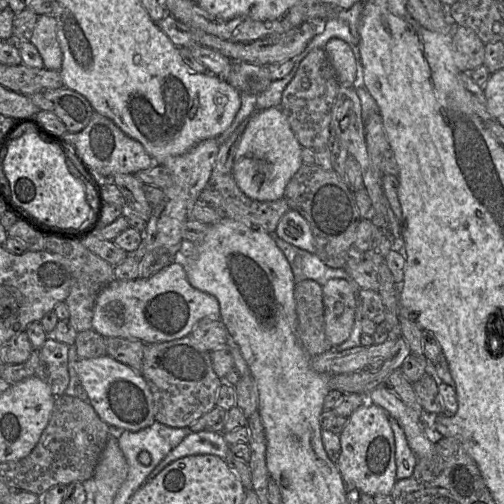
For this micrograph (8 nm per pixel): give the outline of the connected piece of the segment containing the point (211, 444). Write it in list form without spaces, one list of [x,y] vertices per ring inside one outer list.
[[[192,432],[156,466],[145,483],[177,459],[199,454],[212,454],[224,459],[228,450],[229,444],[222,432]]]

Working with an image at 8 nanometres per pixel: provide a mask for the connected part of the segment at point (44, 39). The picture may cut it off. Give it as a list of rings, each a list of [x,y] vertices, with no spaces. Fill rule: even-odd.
[[[53,15],[38,17],[30,42],[38,49],[44,68],[59,70],[62,68],[63,54],[56,34],[56,20]]]

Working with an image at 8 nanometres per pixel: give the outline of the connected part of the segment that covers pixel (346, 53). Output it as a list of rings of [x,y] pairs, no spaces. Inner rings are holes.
[[[330,39],[324,47],[340,86],[353,87],[357,62],[349,45],[340,39]]]

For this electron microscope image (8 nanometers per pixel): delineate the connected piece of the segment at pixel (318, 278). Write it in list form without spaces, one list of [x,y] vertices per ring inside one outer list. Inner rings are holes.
[[[275,231],[270,235],[287,258],[292,268],[295,283],[311,279],[323,287],[330,279],[345,279],[354,289],[355,295],[357,295],[357,305],[359,305],[358,291],[361,288],[344,268],[331,268],[325,265],[316,254],[289,244],[282,240]]]

